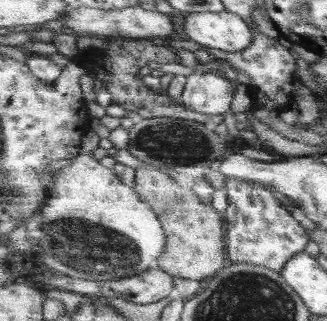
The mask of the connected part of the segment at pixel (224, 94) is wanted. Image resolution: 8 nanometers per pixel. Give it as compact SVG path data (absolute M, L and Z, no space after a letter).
M195 71L188 76L188 85L180 101L196 111L222 115L231 110L235 91L227 76Z

